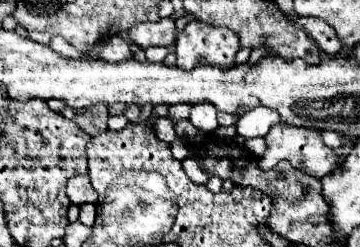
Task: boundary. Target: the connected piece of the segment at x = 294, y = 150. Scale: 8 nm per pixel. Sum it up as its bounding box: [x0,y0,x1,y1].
[258,123,340,179]

